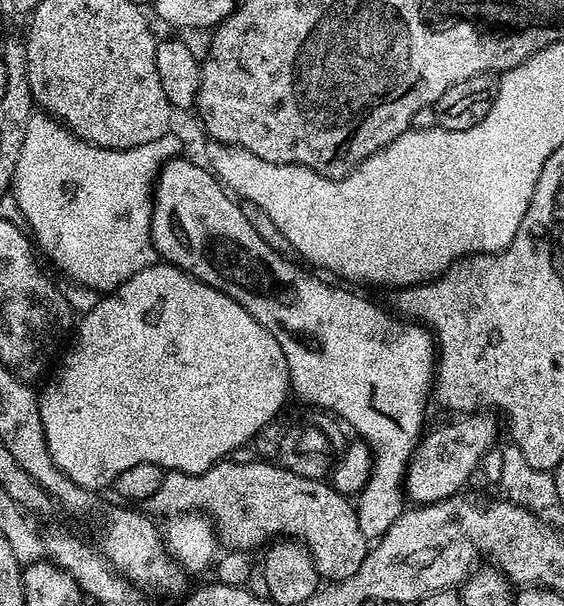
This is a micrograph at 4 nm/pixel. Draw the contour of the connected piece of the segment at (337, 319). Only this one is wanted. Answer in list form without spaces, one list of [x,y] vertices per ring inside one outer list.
[[[184,159],[169,160],[161,168],[154,185],[150,234],[157,257],[222,290],[222,294],[234,298],[234,302],[241,304],[258,323],[266,326],[266,330],[274,334],[278,346],[282,346],[282,354],[286,354],[288,379],[295,399],[297,396],[316,408],[325,408],[341,416],[360,435],[357,437],[368,445],[372,454],[372,471],[364,489],[355,497],[354,507],[358,530],[362,530],[369,542],[379,540],[406,510],[405,476],[412,452],[426,428],[424,407],[428,400],[430,404],[430,393],[434,388],[438,349],[431,331],[419,322],[397,318],[391,311],[383,312],[378,305],[371,304],[356,292],[327,284],[323,275],[301,266],[295,259],[287,260],[289,257],[283,252],[275,252],[258,238],[258,230],[246,222],[240,204],[215,175],[203,163],[195,164]]]

